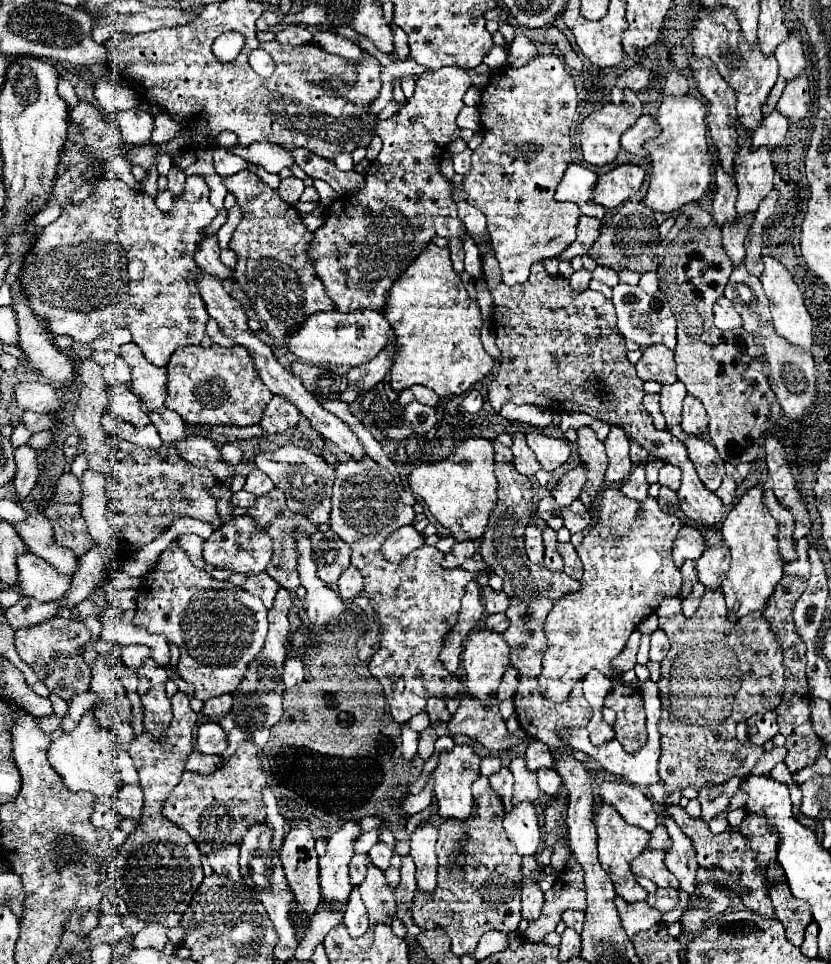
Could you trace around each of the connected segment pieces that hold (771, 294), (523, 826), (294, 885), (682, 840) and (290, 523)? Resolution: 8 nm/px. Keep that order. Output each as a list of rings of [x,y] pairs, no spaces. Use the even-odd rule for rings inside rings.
[[[764,268],[762,276],[760,276],[760,282],[764,286],[764,292],[766,292],[768,300],[770,300],[770,312],[772,312],[772,322],[774,322],[776,332],[782,338],[786,338],[792,346],[796,346],[798,350],[812,352],[814,345],[813,320],[808,310],[806,310],[806,306],[804,306],[802,292],[798,290],[798,286],[794,286],[794,280],[788,274],[788,270],[786,268]]]
[[[522,802],[504,816],[504,830],[508,840],[518,848],[520,856],[534,856],[540,844],[540,826],[536,806]]]
[[[302,818],[290,820],[290,832],[284,838],[282,850],[280,850],[280,862],[284,866],[288,884],[294,892],[295,901],[302,906],[304,922],[310,920],[310,916],[316,912],[316,906],[320,904],[320,883],[318,880],[318,854],[314,850],[314,836],[308,824]]]
[[[664,818],[664,826],[668,828],[668,834],[674,842],[672,848],[666,852],[666,866],[680,880],[680,890],[694,894],[694,890],[698,886],[696,874],[700,868],[698,860],[696,860],[694,844],[686,834],[682,834],[682,830],[670,818]]]
[[[274,488],[267,495],[260,496],[258,502],[256,502],[252,508],[248,508],[248,514],[258,522],[258,526],[270,534],[270,538],[272,538],[274,544],[276,544],[276,549],[270,564],[268,564],[268,568],[266,568],[266,572],[268,572],[280,586],[284,586],[288,592],[294,592],[294,590],[300,586],[300,576],[298,576],[298,570],[296,570],[296,566],[298,566],[296,530],[304,530],[304,532],[308,532],[308,536],[312,536],[314,532],[318,532],[318,526],[316,526],[308,516],[304,516],[304,514],[294,514],[294,512],[290,512],[290,510],[284,508],[284,506],[287,506],[284,493],[280,489]]]

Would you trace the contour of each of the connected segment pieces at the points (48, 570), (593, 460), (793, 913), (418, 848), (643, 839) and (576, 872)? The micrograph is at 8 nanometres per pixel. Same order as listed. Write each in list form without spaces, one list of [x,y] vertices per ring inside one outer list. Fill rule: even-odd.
[[[32,552],[18,558],[20,588],[24,596],[32,596],[38,602],[60,602],[66,606],[66,592],[70,588],[70,576],[54,570],[52,564],[34,556]]]
[[[590,428],[578,430],[578,452],[582,462],[588,466],[588,480],[586,480],[586,490],[582,492],[580,500],[596,510],[596,500],[600,492],[604,490],[604,476],[608,470],[608,456],[604,442],[596,438],[596,434]]]
[[[776,860],[768,864],[768,880],[770,880],[770,898],[774,914],[784,924],[790,942],[796,942],[796,946],[800,946],[804,940],[804,930],[812,922],[810,906],[802,904],[790,894],[786,874]]]
[[[430,824],[418,826],[410,836],[410,856],[416,864],[416,886],[424,894],[434,894],[434,888],[436,888],[436,874],[438,874],[438,856],[436,856],[436,850],[434,850],[436,838],[438,838],[438,830]]]
[[[602,804],[602,808],[596,810],[594,814],[594,824],[596,824],[596,832],[598,832],[598,852],[600,852],[600,864],[606,870],[606,874],[610,876],[610,880],[614,882],[614,888],[618,892],[618,896],[622,896],[628,902],[638,902],[638,900],[646,900],[648,892],[636,882],[636,876],[630,868],[632,860],[636,856],[640,856],[646,848],[648,848],[648,840],[650,834],[646,830],[638,830],[630,824],[624,822],[622,816],[618,816],[618,812],[612,806]]]
[[[570,854],[568,864],[564,872],[556,878],[554,886],[546,892],[546,902],[542,906],[542,914],[538,920],[530,922],[526,936],[528,940],[542,940],[554,932],[558,921],[561,921],[561,914],[566,908],[586,908],[586,894],[584,894],[584,872],[578,864],[576,856]]]

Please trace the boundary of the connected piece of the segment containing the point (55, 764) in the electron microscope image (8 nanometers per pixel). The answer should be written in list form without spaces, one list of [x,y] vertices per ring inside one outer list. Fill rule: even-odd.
[[[84,714],[78,722],[78,726],[70,734],[62,734],[54,738],[48,750],[48,758],[52,768],[60,774],[66,788],[72,792],[92,792],[94,796],[114,796],[116,790],[122,786],[122,776],[116,762],[116,738],[110,730],[102,728],[98,720],[94,720],[94,714]]]

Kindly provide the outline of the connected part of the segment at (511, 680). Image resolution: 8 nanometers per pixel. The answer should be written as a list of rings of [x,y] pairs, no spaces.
[[[510,666],[506,670],[506,674],[502,676],[502,682],[500,682],[500,688],[498,688],[498,702],[504,702],[504,700],[512,700],[514,694],[516,694],[516,686],[518,686],[518,672]]]

